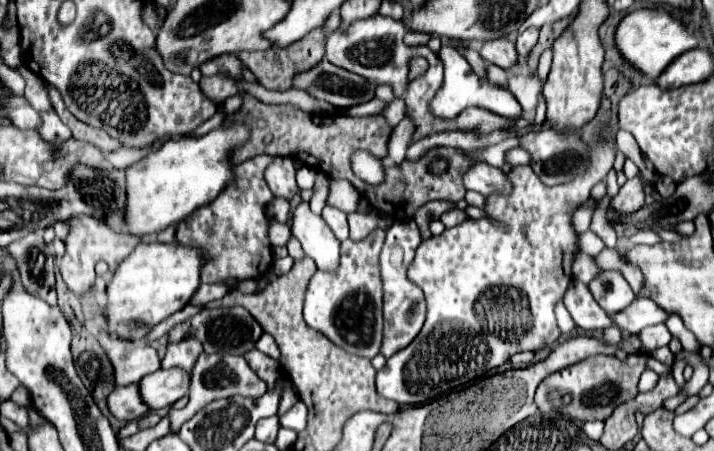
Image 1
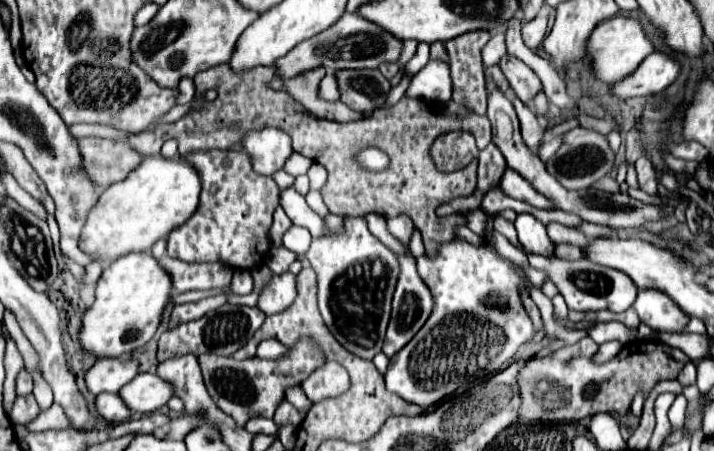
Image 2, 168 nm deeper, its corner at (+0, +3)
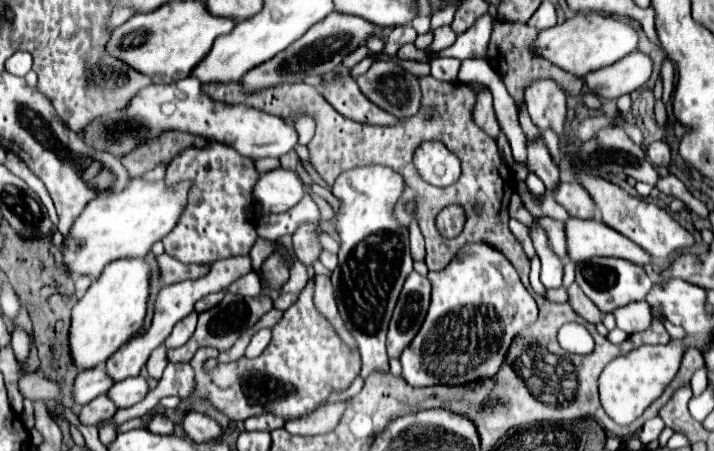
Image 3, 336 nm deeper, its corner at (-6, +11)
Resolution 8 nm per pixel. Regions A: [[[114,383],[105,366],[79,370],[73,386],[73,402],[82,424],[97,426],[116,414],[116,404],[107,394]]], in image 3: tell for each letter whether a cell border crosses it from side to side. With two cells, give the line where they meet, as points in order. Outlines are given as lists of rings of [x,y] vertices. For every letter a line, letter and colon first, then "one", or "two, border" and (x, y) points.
A: two, border (106, 394), (104, 392), (96, 396), (77, 409)

